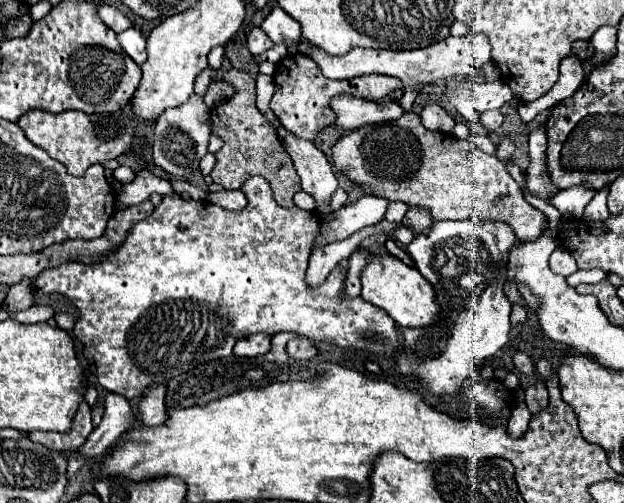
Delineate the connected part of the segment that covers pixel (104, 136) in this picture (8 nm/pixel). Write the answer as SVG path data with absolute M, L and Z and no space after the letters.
M34 109L22 115L18 119L18 125L24 129L26 137L32 143L42 147L52 159L64 163L72 175L84 175L90 165L102 163L106 159L116 159L122 153L130 151L138 135L136 119L128 113L86 115L82 111L64 111L54 115L44 109Z

